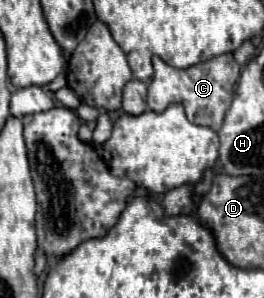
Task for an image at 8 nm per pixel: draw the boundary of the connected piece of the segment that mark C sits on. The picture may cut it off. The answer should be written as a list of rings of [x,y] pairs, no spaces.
[[[221,54],[207,62],[185,68],[185,70],[177,70],[173,66],[165,64],[161,58],[153,56],[153,68],[155,68],[155,76],[149,84],[149,94],[147,94],[149,110],[163,112],[169,104],[177,102],[185,108],[185,114],[191,122],[209,126],[213,130],[221,128],[225,112],[229,110],[229,106],[233,102],[235,84],[241,74],[241,66],[233,60],[233,54]]]

